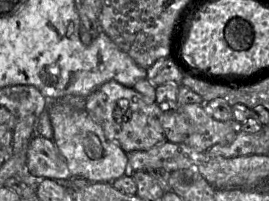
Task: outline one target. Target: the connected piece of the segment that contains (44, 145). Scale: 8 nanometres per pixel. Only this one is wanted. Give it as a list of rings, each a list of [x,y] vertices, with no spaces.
[[[32,137],[27,148],[27,168],[35,178],[69,179],[74,177],[53,139]]]

